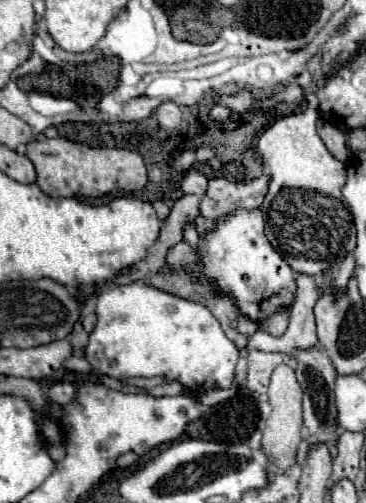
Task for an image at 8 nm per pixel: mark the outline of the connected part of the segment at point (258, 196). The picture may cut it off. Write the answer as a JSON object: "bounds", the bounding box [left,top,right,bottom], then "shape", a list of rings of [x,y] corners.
{"bounds":[197,176,269,234],"shape":[[[259,176],[255,180],[247,182],[229,182],[227,178],[211,178],[205,196],[201,198],[201,216],[203,216],[203,226],[197,226],[197,232],[203,234],[205,222],[223,216],[237,208],[239,204],[245,208],[257,208],[267,196],[269,190],[269,176]]]}

